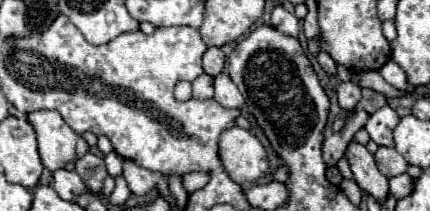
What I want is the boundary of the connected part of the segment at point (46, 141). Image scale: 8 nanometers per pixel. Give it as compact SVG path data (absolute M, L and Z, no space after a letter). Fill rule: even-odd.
M33 111L27 119L35 129L39 155L49 171L57 171L65 167L65 163L75 161L75 143L79 135L57 111Z

